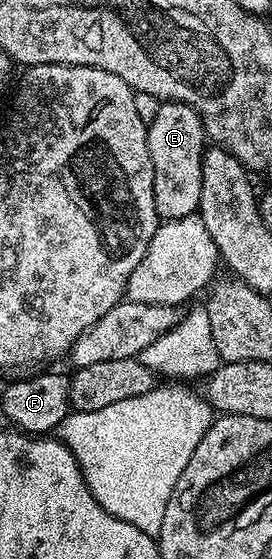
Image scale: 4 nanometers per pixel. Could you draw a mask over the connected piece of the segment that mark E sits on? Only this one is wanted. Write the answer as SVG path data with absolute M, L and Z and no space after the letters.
M165 101L147 124L149 152L153 166L155 209L162 220L187 217L197 211L199 189L203 185L201 156L207 146L207 132L200 113L186 103Z

